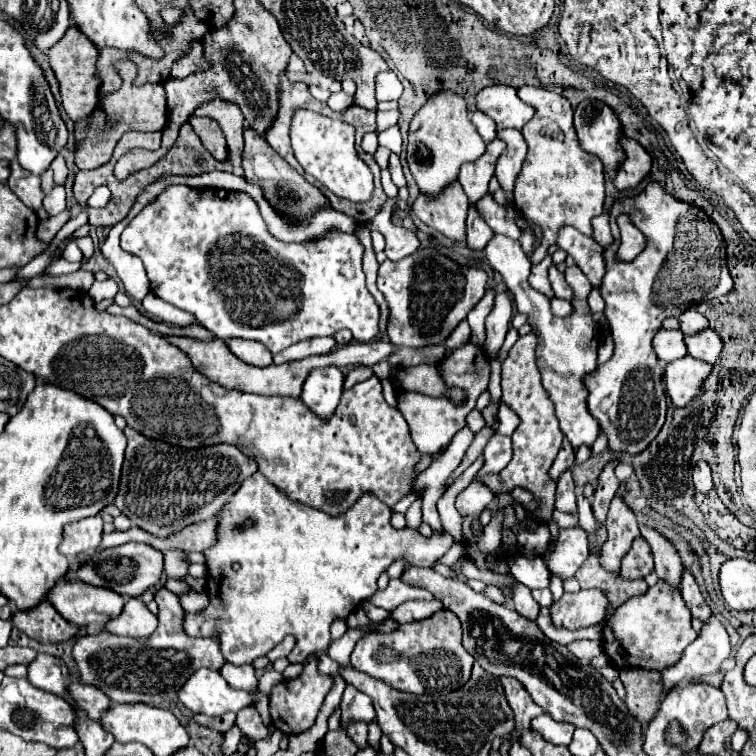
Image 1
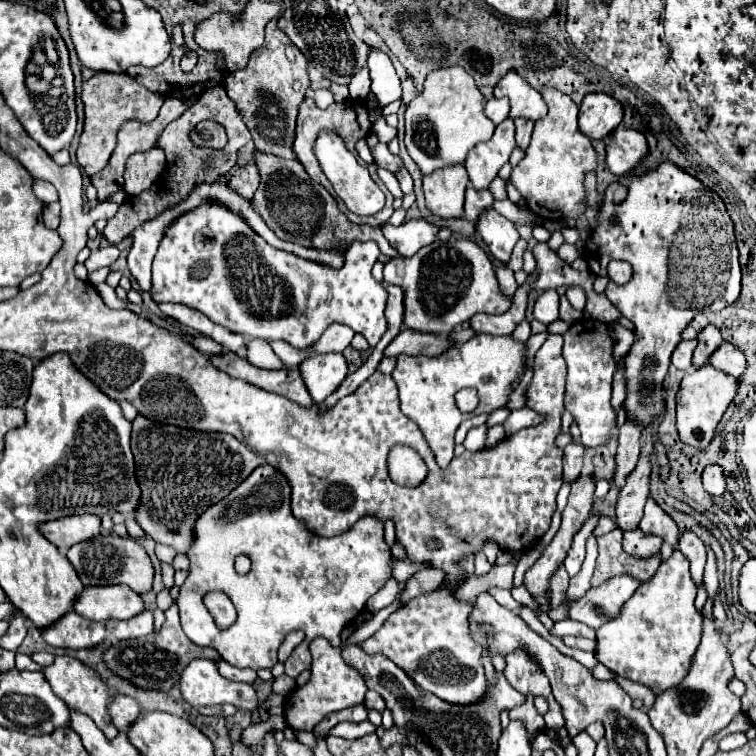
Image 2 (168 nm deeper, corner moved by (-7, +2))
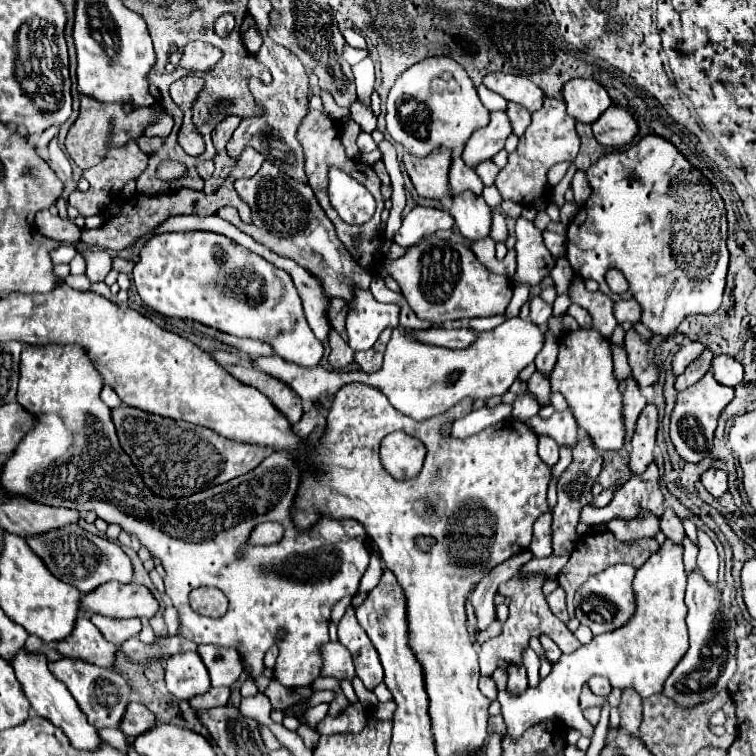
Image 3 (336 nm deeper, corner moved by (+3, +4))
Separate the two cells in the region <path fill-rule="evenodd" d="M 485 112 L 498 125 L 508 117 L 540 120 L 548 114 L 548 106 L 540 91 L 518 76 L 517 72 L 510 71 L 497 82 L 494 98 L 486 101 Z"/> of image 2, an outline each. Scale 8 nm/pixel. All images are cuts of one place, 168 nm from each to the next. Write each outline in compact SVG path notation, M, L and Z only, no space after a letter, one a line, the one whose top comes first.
M510 71L499 79L494 88L494 97L510 100L510 118L528 118L537 121L548 114L548 106L540 91L533 88L517 72Z
M507 97L490 98L486 101L485 112L495 125L510 117L510 100Z

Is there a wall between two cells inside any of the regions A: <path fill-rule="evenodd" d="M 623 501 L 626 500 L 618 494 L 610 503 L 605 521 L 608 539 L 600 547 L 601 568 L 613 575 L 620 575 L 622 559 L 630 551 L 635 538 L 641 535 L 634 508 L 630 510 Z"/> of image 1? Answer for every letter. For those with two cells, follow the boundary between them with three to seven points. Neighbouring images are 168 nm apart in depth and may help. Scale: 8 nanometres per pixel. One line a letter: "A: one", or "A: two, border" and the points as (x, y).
A: one

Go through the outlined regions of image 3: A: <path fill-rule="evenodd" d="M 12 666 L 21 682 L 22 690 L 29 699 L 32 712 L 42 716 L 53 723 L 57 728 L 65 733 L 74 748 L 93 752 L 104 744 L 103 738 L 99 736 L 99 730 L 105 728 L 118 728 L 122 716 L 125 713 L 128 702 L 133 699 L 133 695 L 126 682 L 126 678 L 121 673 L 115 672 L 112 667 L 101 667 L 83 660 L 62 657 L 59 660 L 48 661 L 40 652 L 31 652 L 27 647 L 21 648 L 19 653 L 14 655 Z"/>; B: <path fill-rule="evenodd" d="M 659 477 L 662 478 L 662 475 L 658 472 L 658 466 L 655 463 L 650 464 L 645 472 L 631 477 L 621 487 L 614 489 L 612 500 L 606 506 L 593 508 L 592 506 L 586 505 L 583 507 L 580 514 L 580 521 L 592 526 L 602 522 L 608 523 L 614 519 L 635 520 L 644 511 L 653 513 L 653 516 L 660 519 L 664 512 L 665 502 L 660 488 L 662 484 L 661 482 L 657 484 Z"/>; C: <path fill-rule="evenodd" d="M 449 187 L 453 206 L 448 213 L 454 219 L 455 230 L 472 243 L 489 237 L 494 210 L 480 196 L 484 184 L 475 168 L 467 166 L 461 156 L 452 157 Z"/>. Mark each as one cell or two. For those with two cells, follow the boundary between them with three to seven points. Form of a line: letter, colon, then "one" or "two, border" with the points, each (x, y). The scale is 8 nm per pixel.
A: two, border (48, 661), (46, 664), (48, 670), (66, 687), (87, 721), (97, 730)
B: one
C: two, border (479, 195), (466, 190), (452, 197)

